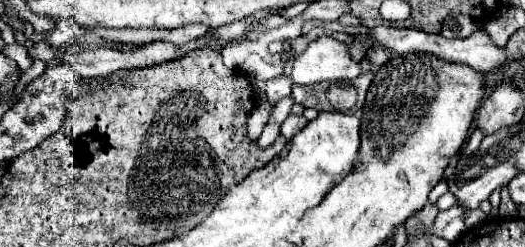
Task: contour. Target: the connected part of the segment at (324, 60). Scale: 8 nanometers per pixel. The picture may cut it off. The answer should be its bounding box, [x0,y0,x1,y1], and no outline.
[293,33,361,85]

